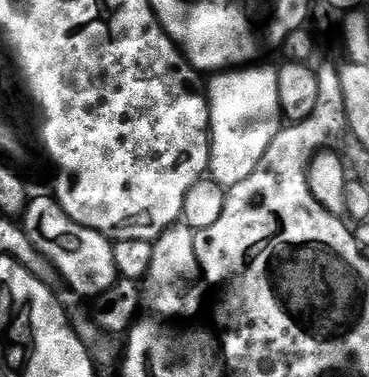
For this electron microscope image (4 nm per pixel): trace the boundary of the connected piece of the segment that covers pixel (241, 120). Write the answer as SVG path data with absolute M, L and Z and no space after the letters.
M230 68L217 72L207 82L209 100L209 169L211 178L224 188L247 180L259 168L271 140L283 129L283 115L279 104L279 80L277 70L249 70L253 68Z

